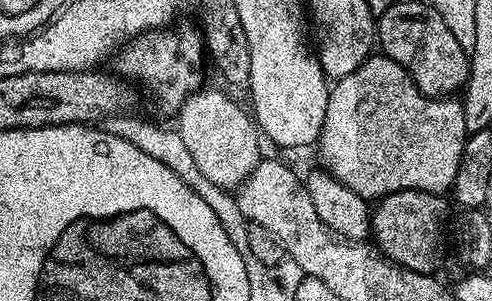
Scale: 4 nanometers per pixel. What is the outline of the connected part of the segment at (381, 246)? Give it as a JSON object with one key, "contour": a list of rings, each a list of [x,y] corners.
{"contour":[[[406,189],[380,198],[372,212],[371,231],[376,248],[392,262],[415,273],[436,272],[443,257],[447,205],[440,194]]]}

